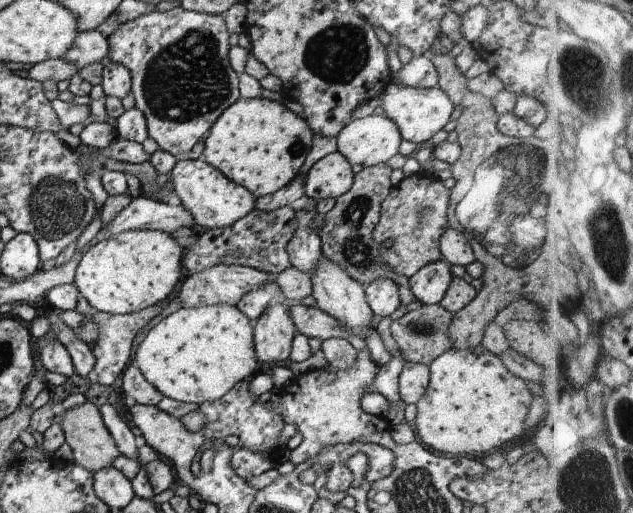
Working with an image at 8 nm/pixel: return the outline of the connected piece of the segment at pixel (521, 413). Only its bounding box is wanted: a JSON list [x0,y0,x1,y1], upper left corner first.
[413,349,543,456]

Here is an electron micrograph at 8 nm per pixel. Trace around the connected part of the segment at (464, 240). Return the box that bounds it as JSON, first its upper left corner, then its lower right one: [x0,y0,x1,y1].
[439,227,476,266]

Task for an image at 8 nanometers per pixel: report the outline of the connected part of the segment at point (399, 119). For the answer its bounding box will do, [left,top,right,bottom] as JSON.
[379,82,455,145]

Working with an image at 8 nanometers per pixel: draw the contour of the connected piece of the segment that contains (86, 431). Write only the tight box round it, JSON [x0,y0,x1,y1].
[60,400,121,473]

